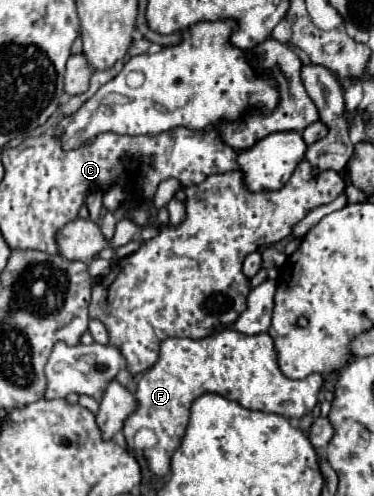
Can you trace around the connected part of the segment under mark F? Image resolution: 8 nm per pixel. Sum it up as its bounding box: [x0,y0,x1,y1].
[123,329,323,475]

